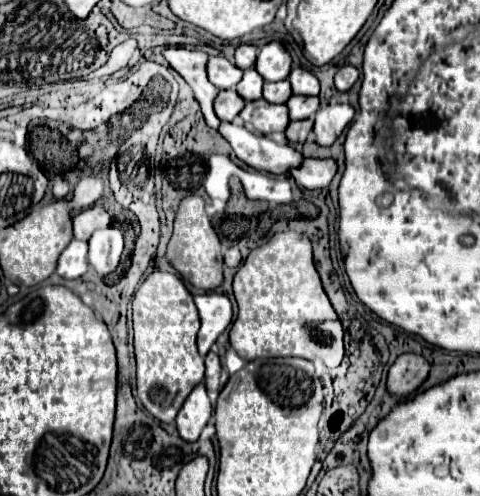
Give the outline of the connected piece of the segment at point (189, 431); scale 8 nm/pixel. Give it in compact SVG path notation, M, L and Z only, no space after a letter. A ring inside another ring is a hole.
M199 382L193 388L193 392L187 396L185 404L177 414L175 422L177 422L179 436L187 442L195 442L209 418L211 418L211 402L209 402L205 384Z

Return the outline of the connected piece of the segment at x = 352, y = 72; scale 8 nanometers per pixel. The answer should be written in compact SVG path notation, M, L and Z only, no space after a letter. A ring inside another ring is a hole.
M343 66L337 74L335 74L335 86L339 92L347 92L359 78L359 70L355 66Z

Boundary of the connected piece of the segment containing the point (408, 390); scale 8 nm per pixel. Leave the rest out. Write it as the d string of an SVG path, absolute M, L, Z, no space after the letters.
M403 354L389 368L387 376L387 392L405 400L413 394L427 378L429 364L417 354Z

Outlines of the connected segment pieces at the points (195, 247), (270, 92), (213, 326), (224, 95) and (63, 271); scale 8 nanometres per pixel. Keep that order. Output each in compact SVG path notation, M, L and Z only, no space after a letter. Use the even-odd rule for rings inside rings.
M185 196L179 204L173 236L167 244L167 258L171 266L189 280L195 288L203 290L215 290L223 282L223 256L221 256L221 242L215 230L209 224L209 218L205 214L205 202L201 196Z
M289 80L281 82L265 82L263 84L263 98L271 104L285 104L291 96L291 84Z
M217 292L195 296L195 306L201 316L201 330L197 336L197 346L199 346L199 354L205 356L211 344L217 340L217 336L229 326L233 310L231 310L229 298Z
M221 90L215 98L215 114L221 120L231 122L243 110L243 98L235 90Z
M73 240L59 256L57 274L71 280L83 276L85 272L87 272L87 242Z

